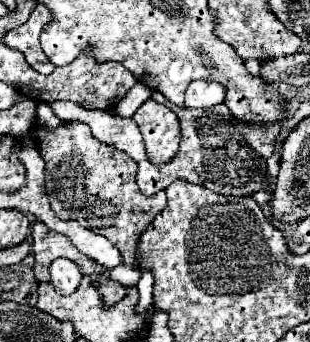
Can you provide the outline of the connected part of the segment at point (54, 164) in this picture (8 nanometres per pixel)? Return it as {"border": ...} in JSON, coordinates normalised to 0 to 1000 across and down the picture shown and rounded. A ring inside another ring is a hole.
{"border":[[[206,357],[174,386],[142,386],[123,363],[129,450],[148,474],[148,561],[161,602],[194,643],[245,643],[303,684],[342,690],[394,743],[394,772],[445,784],[445,696],[484,661],[497,632],[535,608],[535,567],[465,573],[439,538],[445,480],[374,427],[335,421],[290,392],[258,357]]]}

